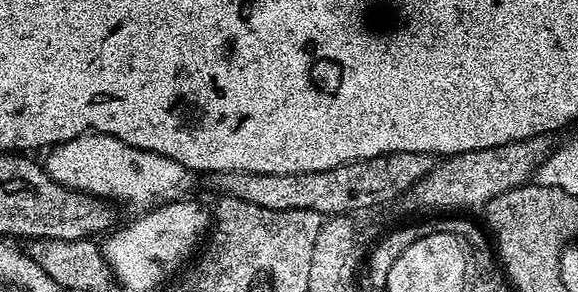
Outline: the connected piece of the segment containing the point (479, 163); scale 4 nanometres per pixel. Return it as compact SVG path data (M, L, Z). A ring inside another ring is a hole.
M522 139L505 145L497 145L489 149L477 149L476 151L462 151L460 155L448 155L436 162L434 169L417 185L407 192L405 199L415 207L428 207L435 213L463 213L466 207L486 208L487 203L493 197L501 193L520 190L524 185L530 184L533 179L533 159L531 163L532 140Z

